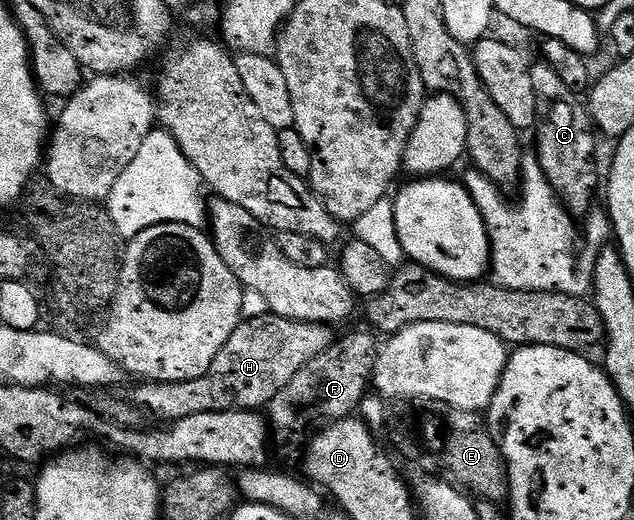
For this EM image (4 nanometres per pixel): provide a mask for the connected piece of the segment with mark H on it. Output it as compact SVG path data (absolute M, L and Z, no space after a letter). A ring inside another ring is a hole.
M271 314L245 319L234 330L234 334L230 334L230 342L226 342L226 346L218 350L218 358L214 358L210 370L206 370L202 378L194 378L190 382L178 382L177 384L137 383L137 388L132 392L133 401L131 400L131 403L141 413L149 412L150 415L164 420L160 422L181 420L190 414L202 414L203 412L250 412L267 409L268 403L282 390L286 390L286 382L290 382L290 378L294 378L294 374L302 370L302 366L314 362L314 358L318 358L322 350L332 345L334 339L332 332L333 329L326 324L298 322Z

